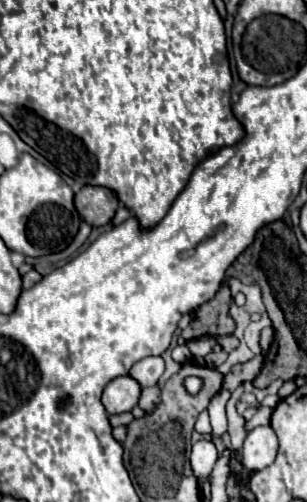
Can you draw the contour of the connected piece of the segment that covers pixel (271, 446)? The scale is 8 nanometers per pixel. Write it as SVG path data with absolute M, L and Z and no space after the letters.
M270 425L256 427L246 435L244 451L242 451L242 465L250 471L260 471L268 467L278 453L278 439Z

